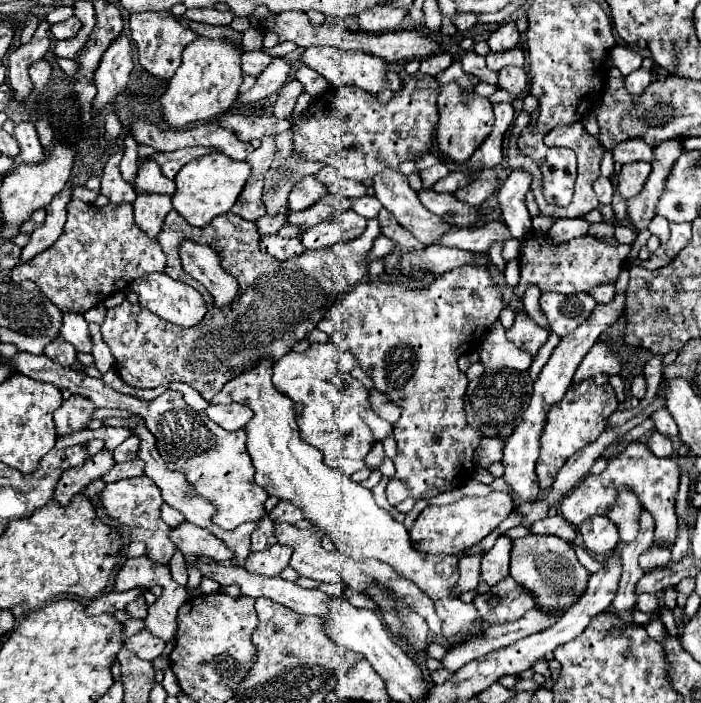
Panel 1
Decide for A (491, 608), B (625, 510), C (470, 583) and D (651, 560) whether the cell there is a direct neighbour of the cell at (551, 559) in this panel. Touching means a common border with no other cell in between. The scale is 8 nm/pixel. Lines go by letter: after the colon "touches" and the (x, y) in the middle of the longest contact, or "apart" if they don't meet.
A: touches (524, 587)
B: apart
C: apart
D: apart

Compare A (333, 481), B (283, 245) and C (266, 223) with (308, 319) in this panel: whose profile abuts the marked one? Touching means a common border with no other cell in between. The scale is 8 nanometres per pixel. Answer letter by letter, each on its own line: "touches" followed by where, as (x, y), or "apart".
A: touches (242, 370)
B: touches (273, 256)
C: touches (257, 229)

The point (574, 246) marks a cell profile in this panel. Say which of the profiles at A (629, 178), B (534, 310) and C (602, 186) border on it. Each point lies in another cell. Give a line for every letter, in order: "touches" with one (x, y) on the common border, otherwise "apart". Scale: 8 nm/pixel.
A: apart
B: touches (531, 286)
C: apart

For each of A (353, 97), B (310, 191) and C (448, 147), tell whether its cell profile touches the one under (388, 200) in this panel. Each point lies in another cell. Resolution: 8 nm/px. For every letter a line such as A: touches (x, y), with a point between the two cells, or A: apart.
A: touches (382, 170)
B: apart
C: apart

